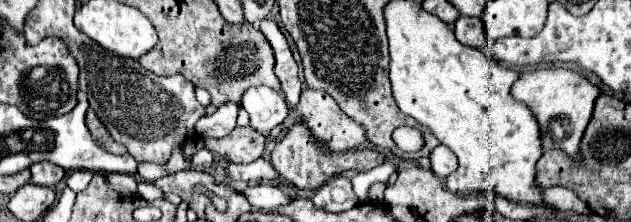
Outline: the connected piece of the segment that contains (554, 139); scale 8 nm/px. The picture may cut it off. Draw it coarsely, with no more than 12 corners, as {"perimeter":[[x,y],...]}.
{"perimeter":[[566,68],[520,74],[512,96],[536,116],[544,152],[582,164],[600,90]]}

